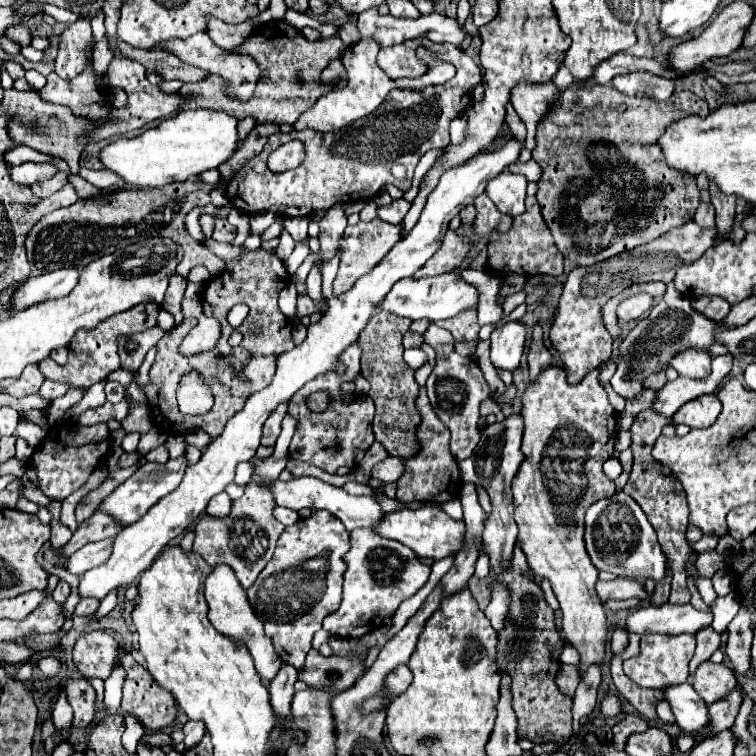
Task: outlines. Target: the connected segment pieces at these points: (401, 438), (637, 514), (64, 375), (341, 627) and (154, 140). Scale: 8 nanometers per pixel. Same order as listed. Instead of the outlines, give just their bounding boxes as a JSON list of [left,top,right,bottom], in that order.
[[357,310,419,458],[585,490,667,584],[37,302,161,388],[323,528,431,638],[99,110,237,188]]

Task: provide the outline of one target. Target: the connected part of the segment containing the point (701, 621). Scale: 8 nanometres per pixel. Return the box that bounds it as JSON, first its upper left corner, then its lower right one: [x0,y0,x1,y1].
[625,604,713,634]

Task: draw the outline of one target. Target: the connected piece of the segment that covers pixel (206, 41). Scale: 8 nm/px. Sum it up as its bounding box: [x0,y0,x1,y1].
[153,32,261,102]

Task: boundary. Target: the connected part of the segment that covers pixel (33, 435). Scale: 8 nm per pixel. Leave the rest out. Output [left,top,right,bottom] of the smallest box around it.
[15,422,47,448]

